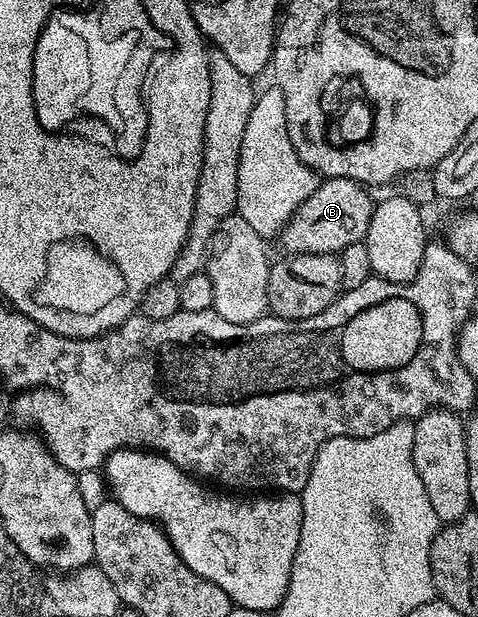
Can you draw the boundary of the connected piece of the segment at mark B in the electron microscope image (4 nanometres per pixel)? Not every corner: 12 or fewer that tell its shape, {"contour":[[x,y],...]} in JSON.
{"contour":[[323,179],[277,236],[287,255],[335,255],[367,238],[373,199]]}

